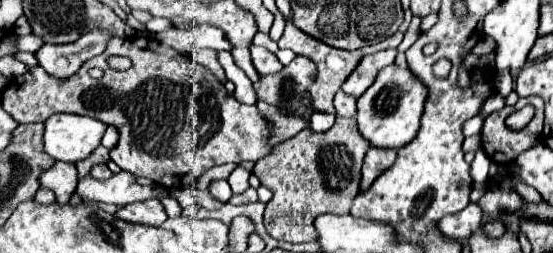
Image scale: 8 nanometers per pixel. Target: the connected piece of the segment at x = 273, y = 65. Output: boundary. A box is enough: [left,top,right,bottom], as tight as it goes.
[251,44,283,76]

